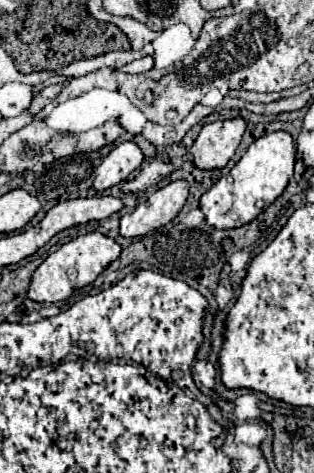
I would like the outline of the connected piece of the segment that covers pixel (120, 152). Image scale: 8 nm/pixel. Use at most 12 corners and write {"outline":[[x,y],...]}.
{"outline":[[132,140],[118,144],[98,166],[94,188],[126,180],[144,160]]}

